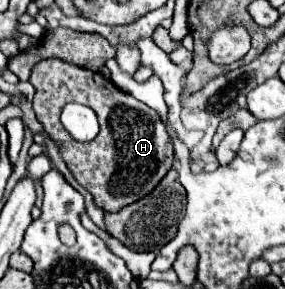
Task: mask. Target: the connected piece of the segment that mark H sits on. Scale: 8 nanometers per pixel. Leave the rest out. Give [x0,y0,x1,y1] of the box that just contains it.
[29,59,173,211]

